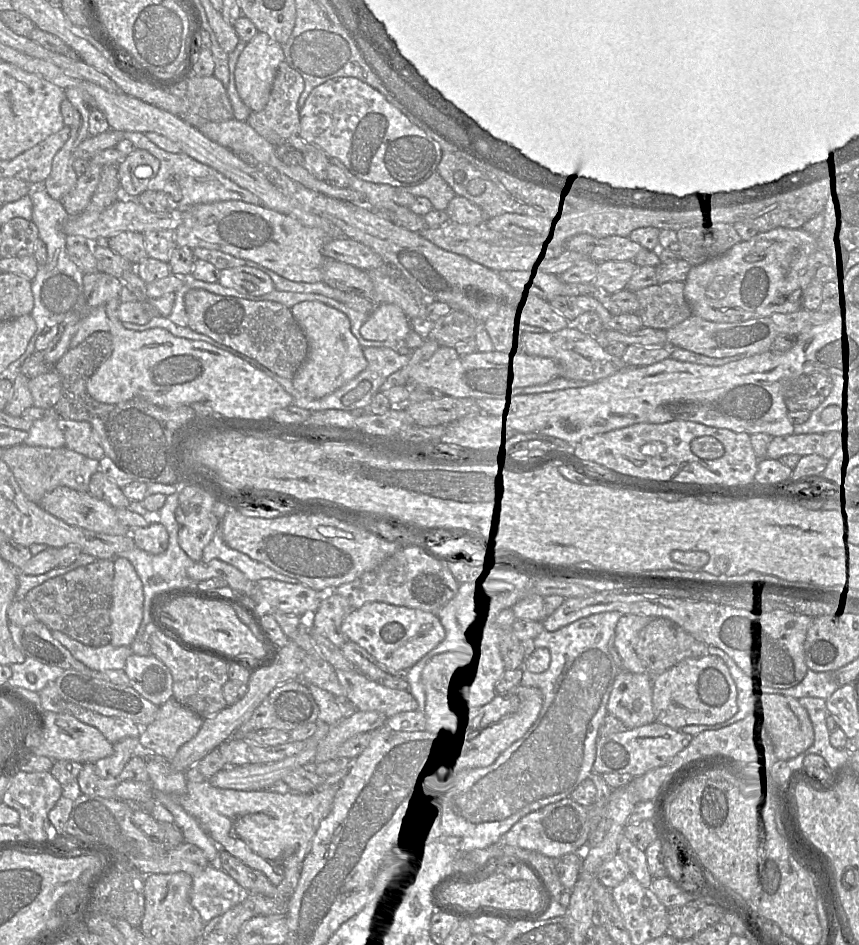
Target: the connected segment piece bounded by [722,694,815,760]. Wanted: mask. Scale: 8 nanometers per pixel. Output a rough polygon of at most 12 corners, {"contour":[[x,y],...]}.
{"contour":[[780,694],[750,695],[745,708],[747,715],[762,720],[779,759],[790,760],[814,743],[807,710]]}

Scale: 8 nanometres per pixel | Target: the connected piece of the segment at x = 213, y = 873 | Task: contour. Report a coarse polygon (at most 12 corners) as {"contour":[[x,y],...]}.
{"contour":[[209,864],[192,877],[190,903],[204,923],[245,891]]}

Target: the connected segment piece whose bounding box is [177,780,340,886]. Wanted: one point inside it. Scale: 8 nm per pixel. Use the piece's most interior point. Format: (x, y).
(270, 832)

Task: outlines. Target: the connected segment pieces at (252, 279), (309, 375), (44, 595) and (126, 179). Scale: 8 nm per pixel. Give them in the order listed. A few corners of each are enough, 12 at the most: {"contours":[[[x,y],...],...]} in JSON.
{"contours":[[[245,265],[220,270],[224,287],[253,296],[275,289],[267,274]],[[291,308],[308,341],[292,384],[320,399],[367,367],[348,317]],[[113,559],[43,582],[36,619],[82,644],[110,642]],[[135,149],[117,166],[122,197],[136,200],[159,160]]]}

